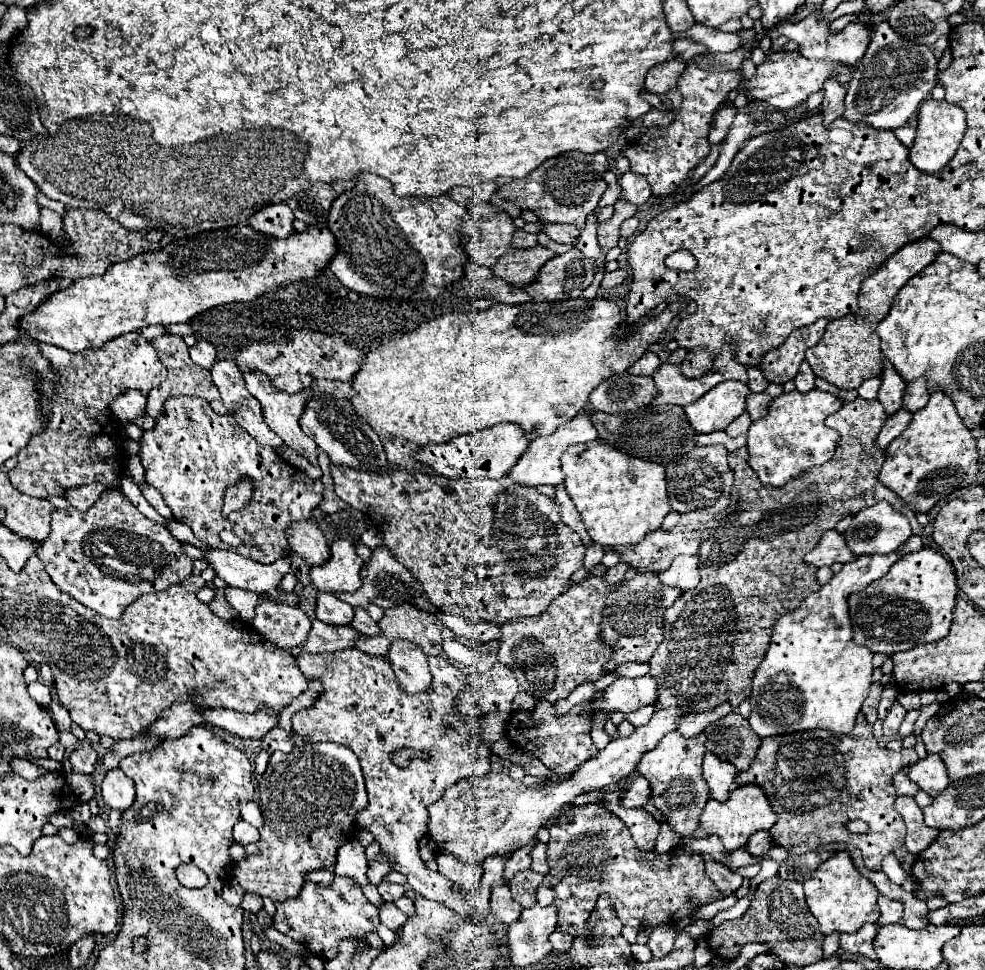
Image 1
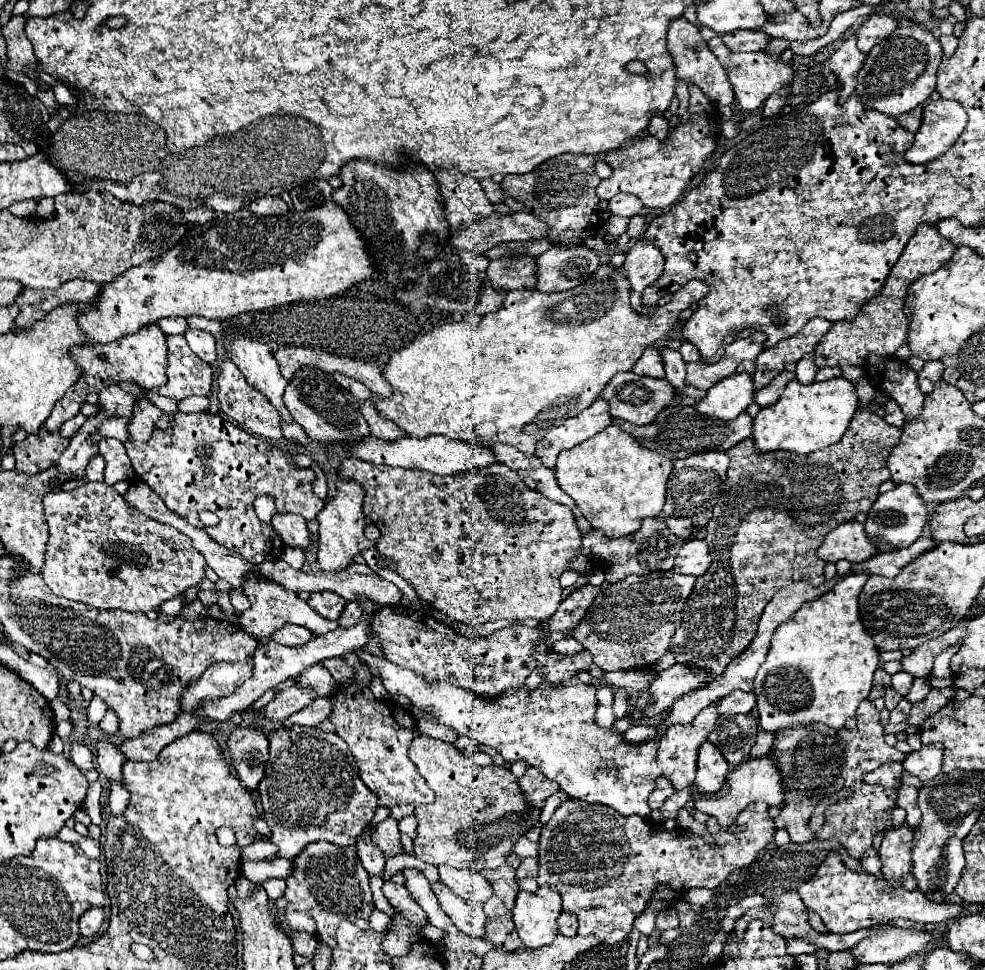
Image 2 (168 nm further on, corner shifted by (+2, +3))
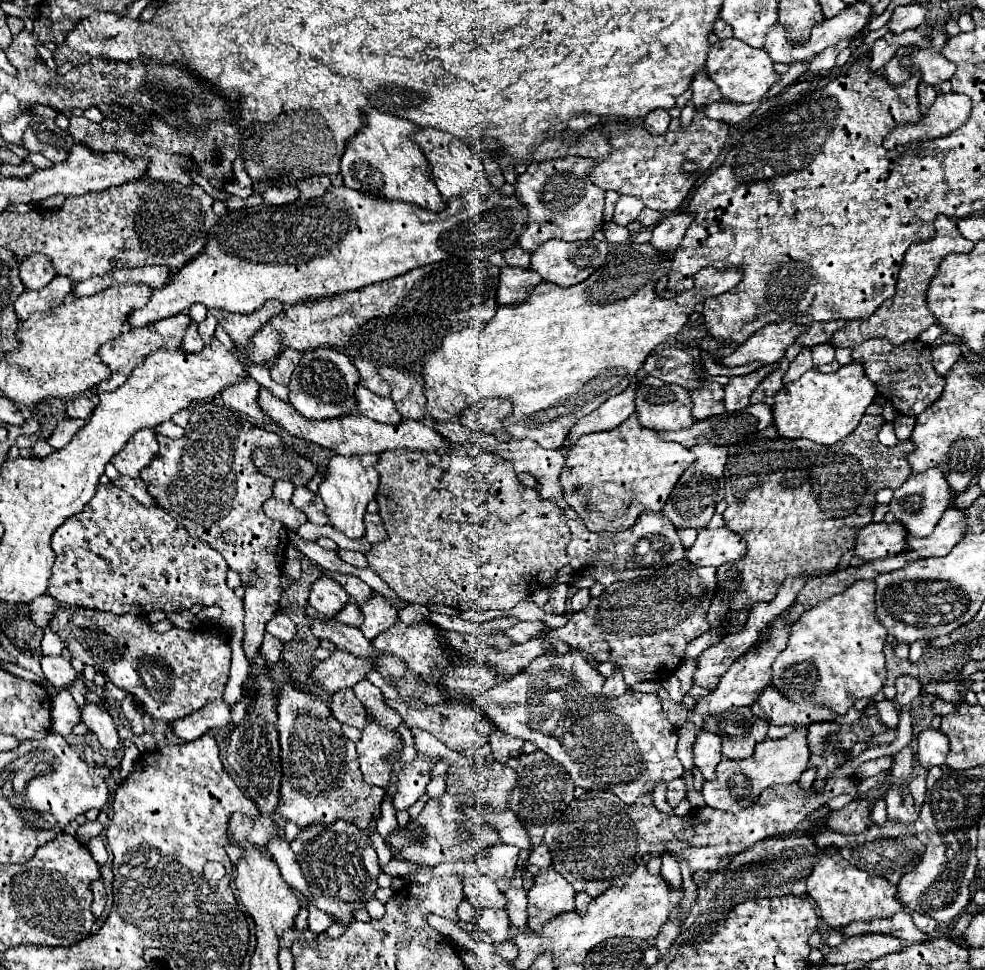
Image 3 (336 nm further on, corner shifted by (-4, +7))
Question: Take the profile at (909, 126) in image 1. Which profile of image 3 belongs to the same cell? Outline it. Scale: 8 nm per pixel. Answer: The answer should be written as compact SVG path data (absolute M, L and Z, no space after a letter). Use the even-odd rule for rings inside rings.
M925 82L919 84L919 106L921 106L921 112L923 112L923 114L925 114L925 110L933 104L935 96L937 96L937 90L935 90L933 86L929 86L929 84L925 84Z

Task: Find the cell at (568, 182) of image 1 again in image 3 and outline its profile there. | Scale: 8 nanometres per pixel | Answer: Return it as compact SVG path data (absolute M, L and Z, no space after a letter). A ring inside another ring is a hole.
M565 156L547 162L531 162L523 174L517 176L515 196L527 206L527 230L519 238L519 246L527 252L537 250L551 238L559 240L589 240L595 230L603 228L605 192L589 182L591 158Z

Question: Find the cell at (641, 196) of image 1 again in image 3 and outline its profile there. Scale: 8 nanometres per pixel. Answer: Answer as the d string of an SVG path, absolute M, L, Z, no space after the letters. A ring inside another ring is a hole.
M621 196L615 204L615 216L613 216L613 222L619 224L619 226L627 226L629 222L637 220L639 212L643 210L643 202L637 200L637 198L631 198L631 196Z

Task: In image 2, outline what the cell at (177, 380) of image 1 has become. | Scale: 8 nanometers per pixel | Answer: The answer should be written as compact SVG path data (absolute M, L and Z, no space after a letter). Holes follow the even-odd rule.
M167 336L167 384L161 386L161 394L169 398L189 398L189 396L209 396L213 370L207 362L195 356L183 336Z

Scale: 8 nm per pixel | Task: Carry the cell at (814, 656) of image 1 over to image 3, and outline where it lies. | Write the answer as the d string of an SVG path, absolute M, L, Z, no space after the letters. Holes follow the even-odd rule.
M857 580L845 592L805 610L791 626L789 646L773 662L773 686L791 702L809 700L845 714L859 698L871 698L885 686L885 642L887 630L875 618L875 582Z

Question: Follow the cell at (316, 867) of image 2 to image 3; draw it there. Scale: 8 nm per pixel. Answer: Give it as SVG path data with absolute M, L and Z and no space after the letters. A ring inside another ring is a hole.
M339 818L331 824L311 824L301 828L289 846L295 852L313 894L313 900L305 902L317 906L347 926L353 920L351 912L365 908L365 900L373 898L377 890L377 876L381 868L377 852L369 840L369 832Z

